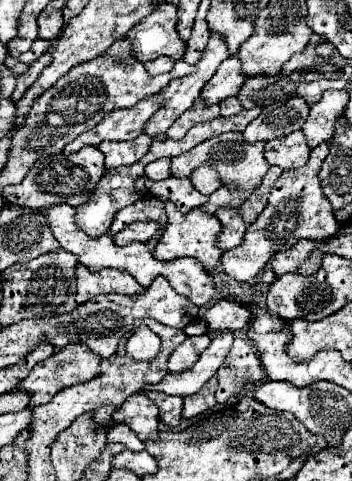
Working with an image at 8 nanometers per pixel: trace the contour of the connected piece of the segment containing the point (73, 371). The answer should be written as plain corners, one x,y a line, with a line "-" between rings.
68,344
66,348
62,348
60,352
52,354
50,358
40,362
36,368
32,368
30,376
24,378
18,384
18,390
26,392
30,396
28,408
36,408
36,406
44,404
44,402
50,402
56,392
60,392
60,390
64,390
64,388
68,388
72,384
92,380
100,372
98,364
100,364
100,356
96,356
86,344

